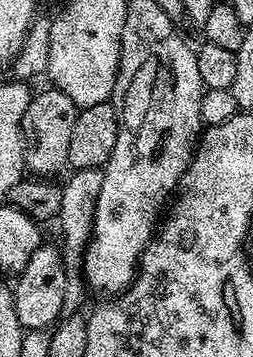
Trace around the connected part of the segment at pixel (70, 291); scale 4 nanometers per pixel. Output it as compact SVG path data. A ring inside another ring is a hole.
M94 168L92 170L76 169L72 173L74 175L66 183L63 182L61 186L61 207L56 221L60 225L62 233L60 250L66 267L64 302L61 306L62 319L79 314L82 309L81 305L86 295L88 296L88 288L85 284L82 267L94 227L95 205L96 201L99 200L101 186L103 185L103 173L103 168Z

